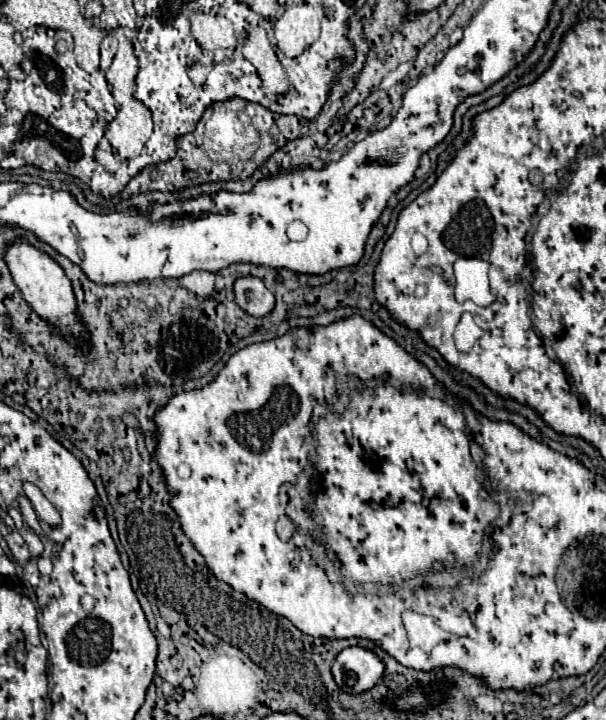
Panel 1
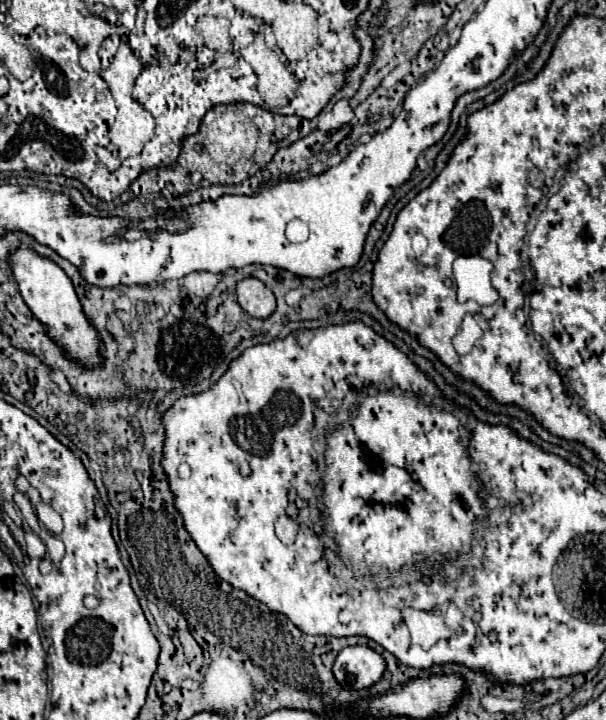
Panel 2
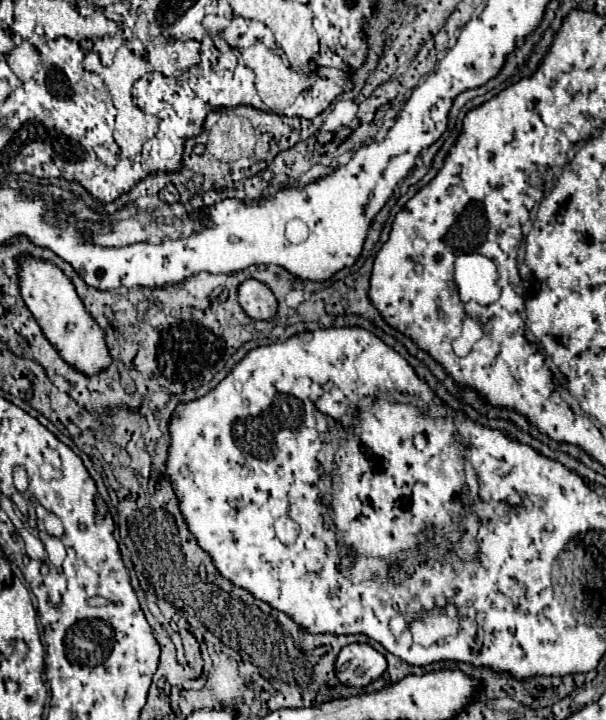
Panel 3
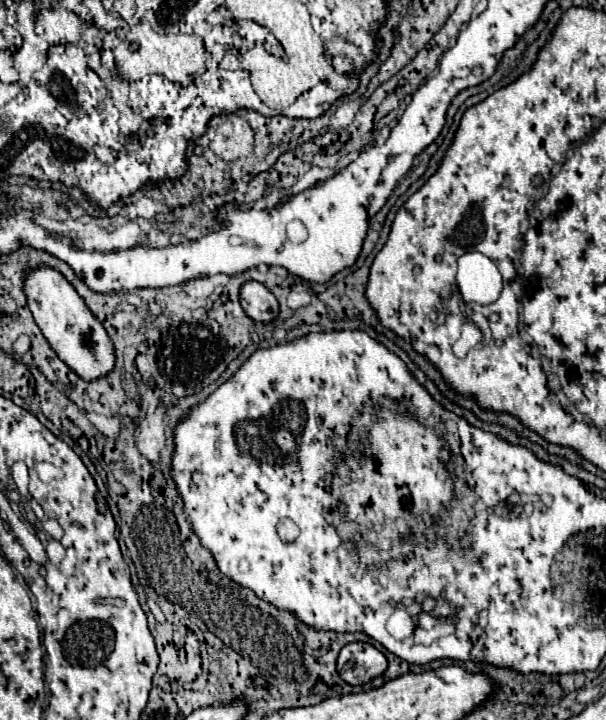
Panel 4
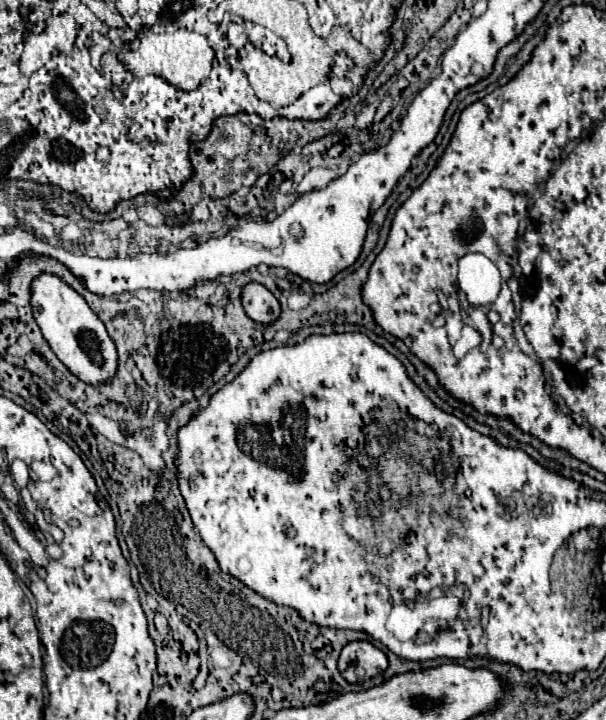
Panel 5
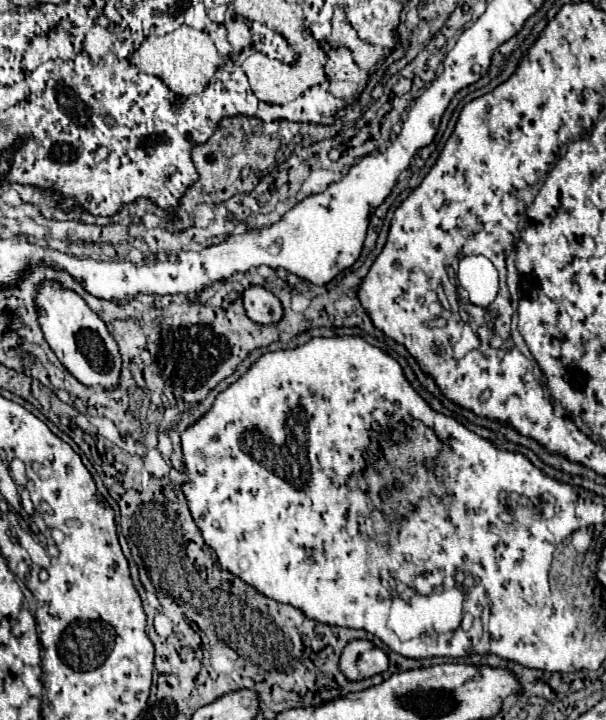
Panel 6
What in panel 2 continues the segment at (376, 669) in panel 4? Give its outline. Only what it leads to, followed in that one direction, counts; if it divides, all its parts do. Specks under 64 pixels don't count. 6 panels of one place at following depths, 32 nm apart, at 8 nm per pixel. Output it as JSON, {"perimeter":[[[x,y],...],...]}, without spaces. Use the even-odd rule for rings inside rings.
{"perimeter":[[[346,646],[334,662],[334,676],[344,688],[362,690],[372,686],[386,670],[386,660],[368,646]]]}

